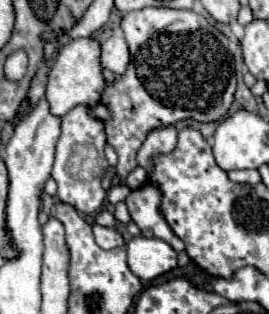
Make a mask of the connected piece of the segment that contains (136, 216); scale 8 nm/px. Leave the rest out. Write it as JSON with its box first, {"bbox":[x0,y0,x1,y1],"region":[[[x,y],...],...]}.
{"bbox":[126,184,186,252],"region":[[[144,184],[138,190],[132,190],[130,196],[126,198],[126,206],[130,210],[132,220],[138,224],[138,228],[142,230],[144,236],[150,238],[160,238],[164,242],[168,242],[176,252],[182,252],[186,246],[184,242],[170,230],[168,222],[164,220],[162,214],[162,192],[158,184]]]}

